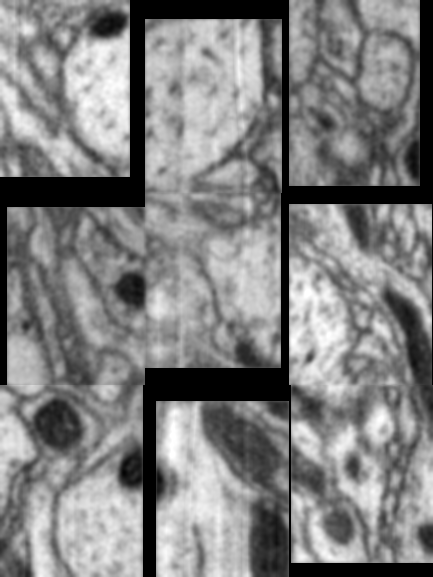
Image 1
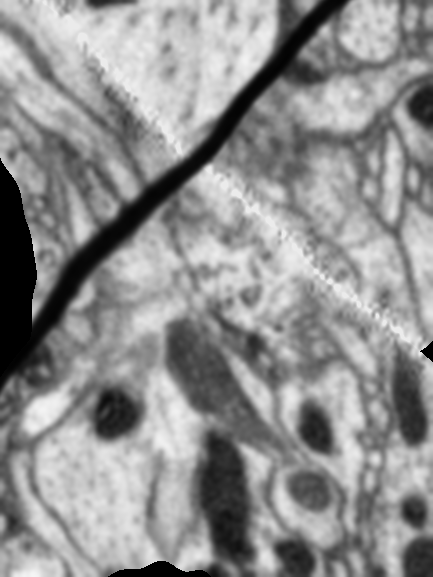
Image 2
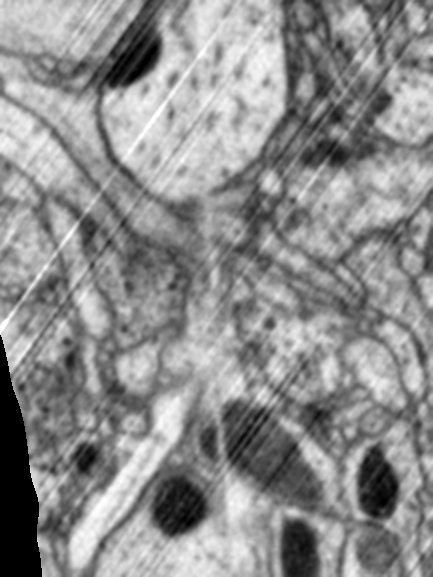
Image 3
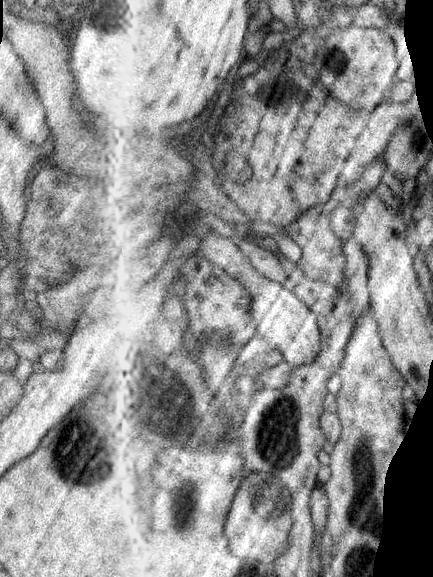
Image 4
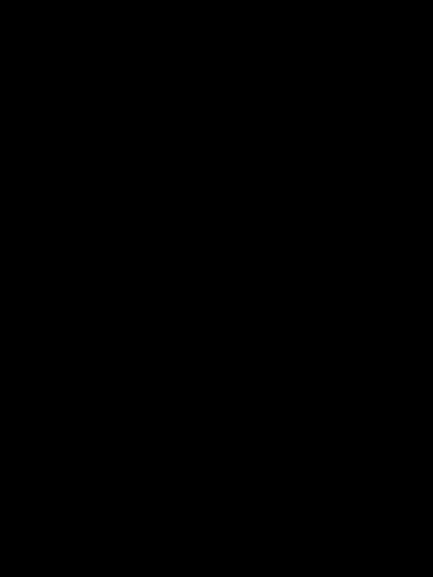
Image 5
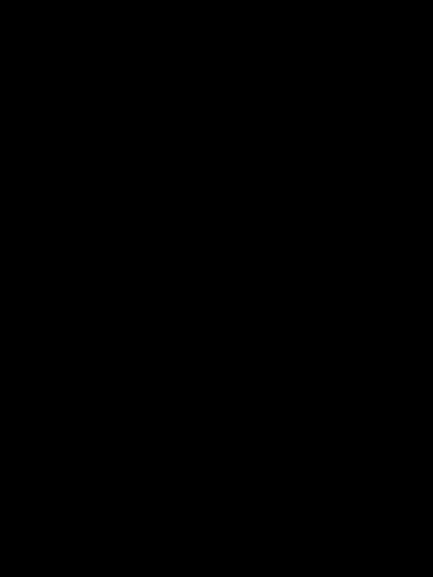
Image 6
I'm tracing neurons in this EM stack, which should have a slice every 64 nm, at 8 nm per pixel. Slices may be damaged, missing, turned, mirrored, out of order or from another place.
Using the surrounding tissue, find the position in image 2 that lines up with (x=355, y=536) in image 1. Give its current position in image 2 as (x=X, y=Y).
(x=333, y=506)

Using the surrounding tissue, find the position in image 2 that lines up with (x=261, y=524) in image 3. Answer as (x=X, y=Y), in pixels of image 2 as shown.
(x=184, y=440)

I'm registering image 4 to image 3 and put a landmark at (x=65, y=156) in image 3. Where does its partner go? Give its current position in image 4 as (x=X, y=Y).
(x=28, y=91)

